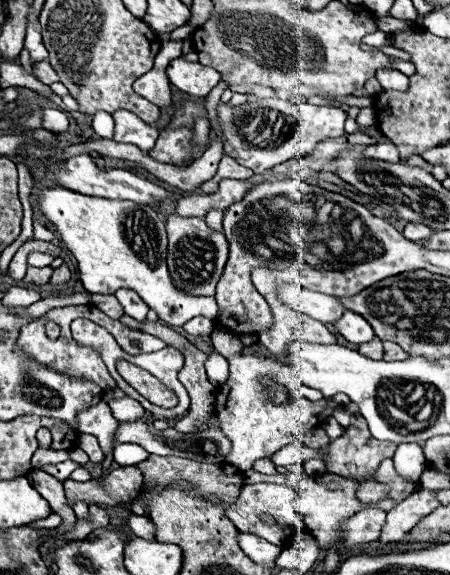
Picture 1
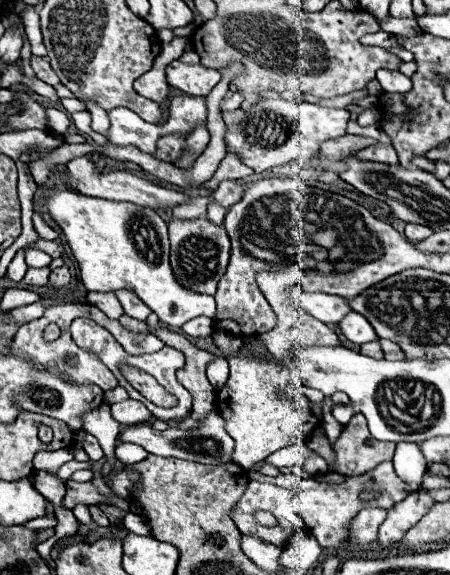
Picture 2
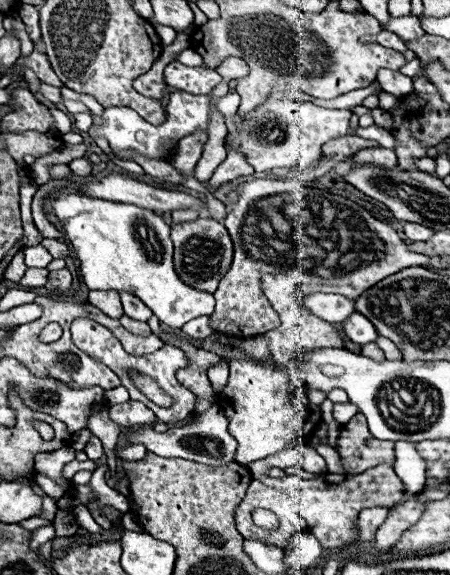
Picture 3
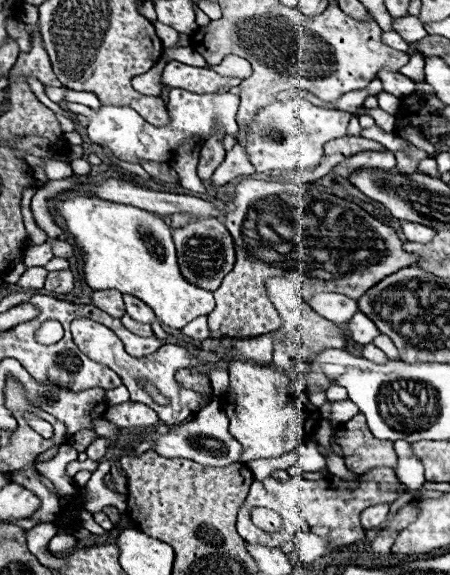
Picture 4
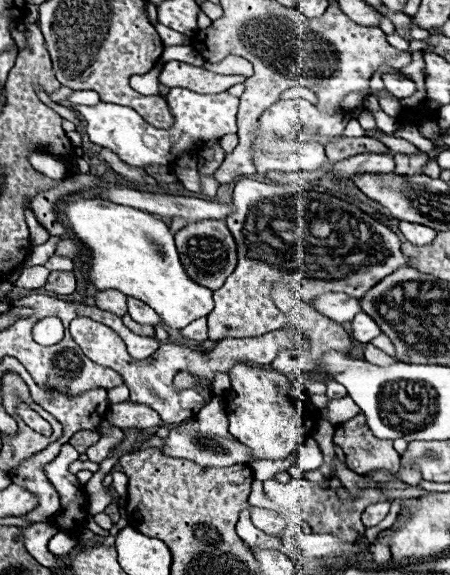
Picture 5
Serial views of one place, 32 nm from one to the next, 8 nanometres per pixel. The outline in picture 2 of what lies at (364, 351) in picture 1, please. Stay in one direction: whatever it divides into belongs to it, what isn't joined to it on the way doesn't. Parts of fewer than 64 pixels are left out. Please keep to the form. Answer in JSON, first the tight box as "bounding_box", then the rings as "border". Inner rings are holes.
{"bounding_box":[360,340,384,360],"border":[[[372,340],[372,342],[368,342],[368,344],[362,344],[362,346],[360,346],[360,354],[370,356],[370,358],[376,358],[376,360],[382,360],[382,358],[384,358],[384,352],[382,352],[378,340]]]}

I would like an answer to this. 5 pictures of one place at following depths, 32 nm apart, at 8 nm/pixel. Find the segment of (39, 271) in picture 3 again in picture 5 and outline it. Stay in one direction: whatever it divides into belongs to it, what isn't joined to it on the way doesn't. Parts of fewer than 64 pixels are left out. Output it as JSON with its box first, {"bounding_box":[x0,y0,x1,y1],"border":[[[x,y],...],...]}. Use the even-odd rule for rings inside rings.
{"bounding_box":[16,266,50,290],"border":[[[44,266],[26,267],[20,274],[20,278],[16,280],[16,286],[24,290],[36,290],[46,284],[49,275],[50,271]]]}

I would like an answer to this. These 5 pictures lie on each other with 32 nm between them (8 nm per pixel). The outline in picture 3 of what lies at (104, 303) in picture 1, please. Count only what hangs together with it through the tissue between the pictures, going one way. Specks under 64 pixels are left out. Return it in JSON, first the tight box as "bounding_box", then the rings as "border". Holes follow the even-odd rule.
{"bounding_box":[88,292,124,318],"border":[[[90,292],[88,302],[96,304],[96,308],[100,308],[102,312],[106,312],[112,318],[120,318],[124,314],[118,292]]]}

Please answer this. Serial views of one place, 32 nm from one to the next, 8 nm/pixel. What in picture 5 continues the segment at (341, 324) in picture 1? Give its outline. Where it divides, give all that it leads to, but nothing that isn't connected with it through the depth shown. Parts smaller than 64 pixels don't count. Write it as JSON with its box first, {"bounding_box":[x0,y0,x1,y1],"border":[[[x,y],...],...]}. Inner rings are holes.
{"bounding_box":[350,312,382,344],"border":[[[364,312],[354,316],[354,320],[350,322],[350,330],[352,330],[352,338],[356,342],[362,342],[362,344],[368,344],[372,338],[382,334],[380,328],[376,326],[376,322],[368,314],[364,314]]]}

